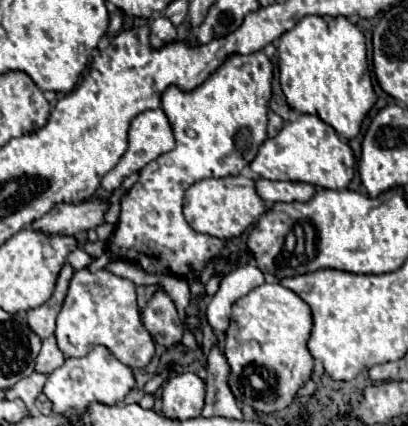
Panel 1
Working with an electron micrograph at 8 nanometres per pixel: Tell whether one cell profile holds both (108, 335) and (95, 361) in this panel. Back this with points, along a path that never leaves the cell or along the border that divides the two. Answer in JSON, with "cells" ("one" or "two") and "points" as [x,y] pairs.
{"cells":"two","points":[[65,358],[83,358],[96,346],[105,346],[122,364],[133,369]]}

